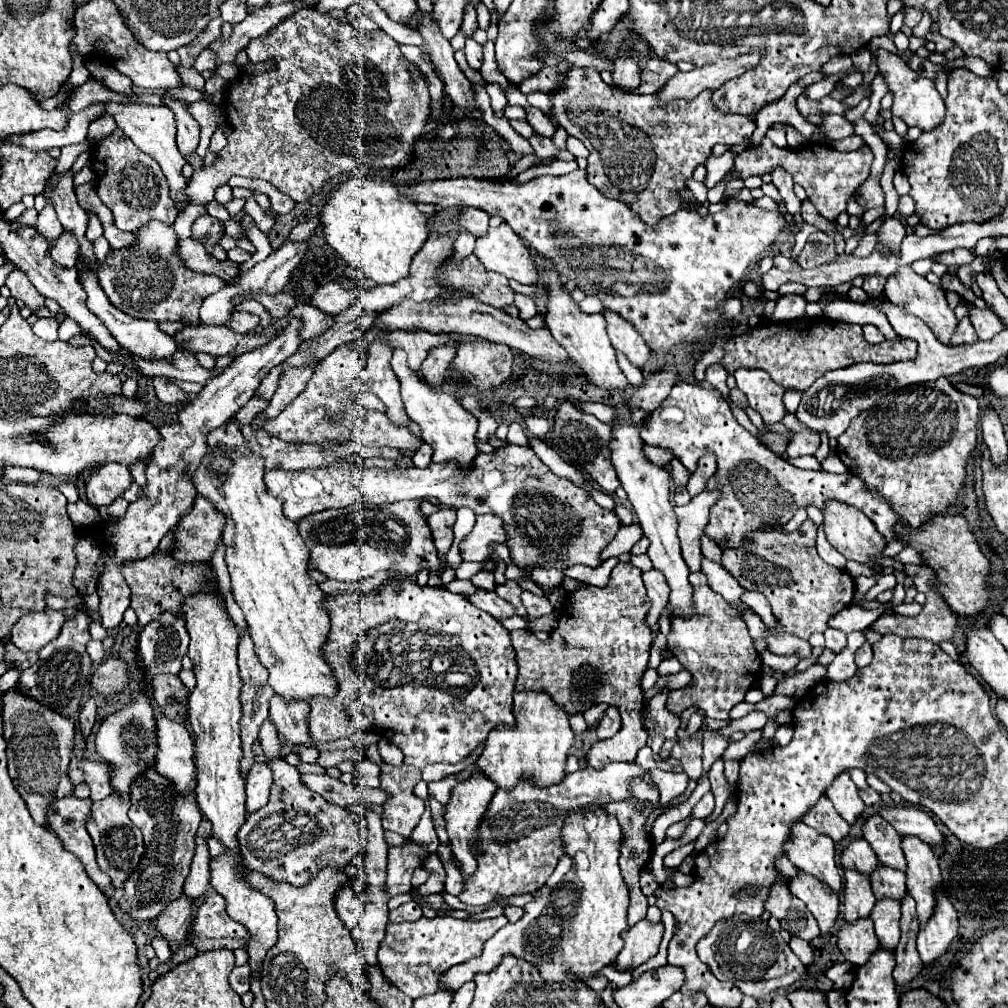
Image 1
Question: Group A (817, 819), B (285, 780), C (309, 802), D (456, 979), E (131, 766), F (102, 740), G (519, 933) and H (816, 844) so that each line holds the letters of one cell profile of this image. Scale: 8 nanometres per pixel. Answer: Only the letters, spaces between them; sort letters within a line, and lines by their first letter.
A
B C
D G
E F
H

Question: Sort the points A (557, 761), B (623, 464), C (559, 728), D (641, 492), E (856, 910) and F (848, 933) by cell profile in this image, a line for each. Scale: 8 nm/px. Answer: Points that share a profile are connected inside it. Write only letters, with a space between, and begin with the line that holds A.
A C
B D
E
F

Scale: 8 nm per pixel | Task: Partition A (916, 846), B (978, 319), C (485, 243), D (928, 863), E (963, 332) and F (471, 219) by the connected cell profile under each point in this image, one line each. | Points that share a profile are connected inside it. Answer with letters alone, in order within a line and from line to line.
A D
B
C
E
F

